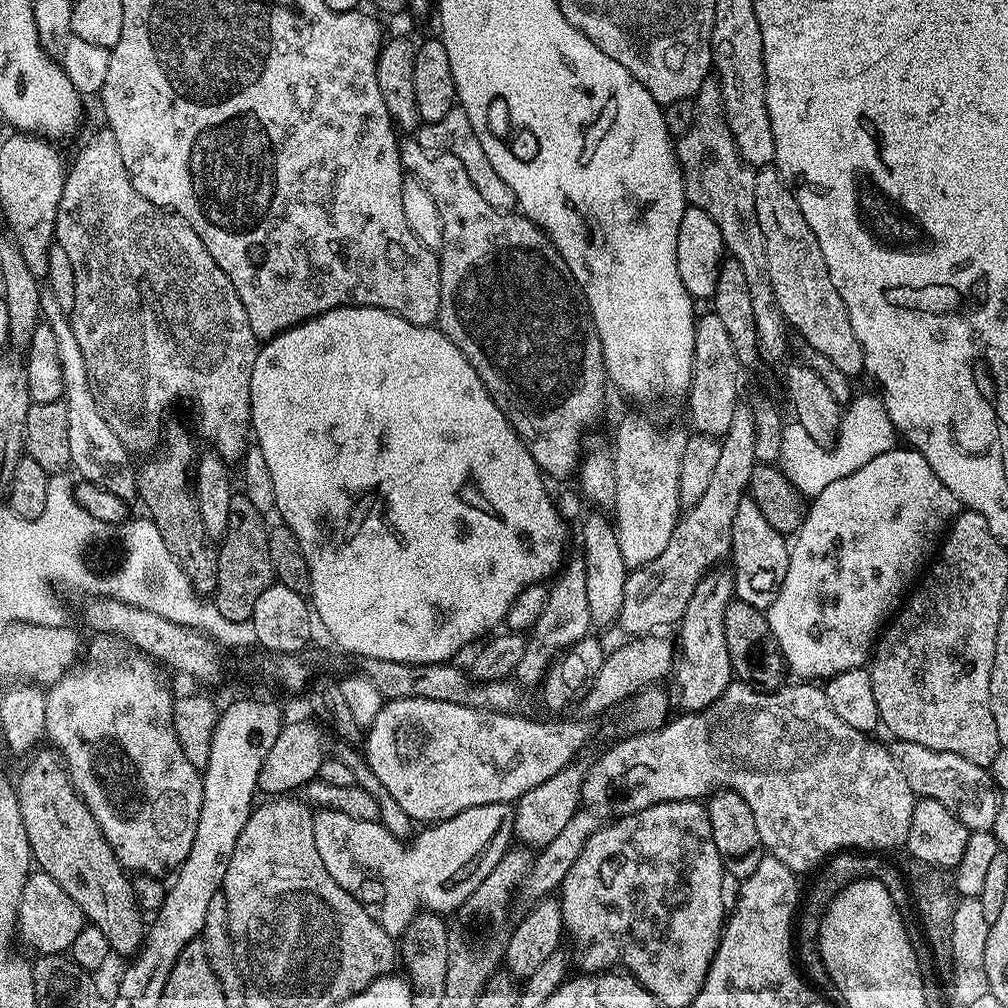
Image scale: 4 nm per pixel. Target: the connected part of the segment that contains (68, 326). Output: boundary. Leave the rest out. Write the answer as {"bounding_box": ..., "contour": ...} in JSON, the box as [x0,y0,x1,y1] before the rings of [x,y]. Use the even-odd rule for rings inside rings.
{"bounding_box":[40,294,137,502],"contour":[[[50,294],[41,295],[40,310],[43,319],[54,330],[54,338],[58,338],[58,356],[62,362],[62,378],[64,382],[64,399],[66,416],[70,418],[70,458],[71,467],[77,468],[83,479],[91,484],[101,484],[106,490],[118,494],[126,502],[137,499],[136,474],[137,469],[132,468],[133,457],[129,449],[125,448],[118,434],[110,430],[102,410],[92,393],[90,378],[86,374],[86,358],[82,358],[82,350],[78,347],[78,338],[74,338],[72,321],[69,313],[62,311],[58,306],[58,298]]]}

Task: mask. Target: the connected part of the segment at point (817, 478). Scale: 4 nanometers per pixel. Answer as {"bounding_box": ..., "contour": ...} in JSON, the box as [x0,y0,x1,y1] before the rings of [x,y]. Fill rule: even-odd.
{"bounding_box":[778,395,898,498],"contour":[[[853,395],[850,403],[843,409],[840,417],[840,429],[836,435],[836,442],[831,448],[818,446],[806,430],[795,422],[785,423],[782,428],[778,467],[791,484],[802,493],[805,498],[822,494],[830,482],[838,482],[838,478],[846,478],[846,474],[854,474],[870,458],[878,458],[878,454],[886,454],[891,448],[897,447],[898,433],[890,422],[888,411],[883,399],[879,395]]]}

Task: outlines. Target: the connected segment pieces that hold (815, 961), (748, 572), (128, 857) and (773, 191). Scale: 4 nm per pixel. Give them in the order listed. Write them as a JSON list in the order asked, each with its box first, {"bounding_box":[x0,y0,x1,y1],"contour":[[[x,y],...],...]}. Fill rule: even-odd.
[{"bounding_box":[794,850,910,985],"contour":[[[845,850],[843,852],[835,852],[833,856],[823,861],[822,867],[818,872],[820,877],[813,882],[812,889],[809,892],[807,889],[806,895],[803,897],[802,911],[799,913],[798,923],[794,928],[794,940],[798,945],[798,960],[802,968],[802,963],[804,963],[805,969],[803,968],[803,971],[806,973],[806,976],[806,971],[808,971],[809,977],[807,976],[807,979],[809,981],[812,979],[816,984],[825,985],[829,983],[828,971],[824,969],[824,964],[820,960],[820,918],[823,916],[829,902],[836,896],[836,893],[840,892],[847,884],[861,878],[877,880],[888,888],[890,898],[894,898],[897,908],[904,910],[909,907],[910,888],[906,883],[905,873],[903,871],[900,873],[890,861],[884,859],[888,858],[880,854],[869,854],[863,850]]]},{"bounding_box":[730,498,790,610],"contour":[[[751,498],[740,499],[734,514],[730,553],[730,561],[732,560],[730,571],[735,599],[767,610],[774,602],[780,583],[786,578],[789,551],[790,544],[785,533],[774,530],[774,526],[766,522],[762,510],[758,510],[758,506]]]},{"bounding_box":[46,659,204,877],"contour":[[[136,659],[140,660],[132,668],[96,664],[81,672],[74,670],[51,685],[46,692],[46,736],[52,739],[51,747],[62,757],[68,779],[94,814],[118,862],[129,873],[163,877],[164,872],[179,869],[194,846],[204,778],[201,769],[190,766],[178,742],[172,713],[174,692],[160,681],[147,659]]]},{"bounding_box":[754,166,864,378],"contour":[[[769,166],[756,172],[754,182],[754,214],[758,214],[758,226],[762,226],[762,238],[766,250],[766,266],[772,283],[772,298],[780,315],[789,325],[796,327],[796,332],[808,343],[807,347],[820,352],[842,370],[842,374],[855,378],[864,372],[864,355],[862,346],[854,334],[854,326],[850,326],[850,314],[846,314],[846,302],[834,290],[834,282],[830,282],[830,270],[826,270],[826,258],[822,258],[822,250],[814,238],[814,230],[810,230],[810,222],[802,214],[796,201],[796,193],[784,183],[775,167]]]}]

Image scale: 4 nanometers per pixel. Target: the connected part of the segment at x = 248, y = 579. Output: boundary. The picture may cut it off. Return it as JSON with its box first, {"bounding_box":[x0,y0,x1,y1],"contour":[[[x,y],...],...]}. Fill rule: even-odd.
{"bounding_box":[214,494,276,626],"contour":[[[243,494],[233,495],[230,502],[230,522],[228,532],[218,544],[218,586],[214,593],[214,602],[218,606],[218,614],[226,618],[234,626],[247,625],[254,614],[254,605],[258,603],[258,597],[262,590],[266,590],[276,580],[274,566],[270,562],[270,538],[268,537],[269,525],[264,524],[265,513],[254,508],[247,496]]]}

